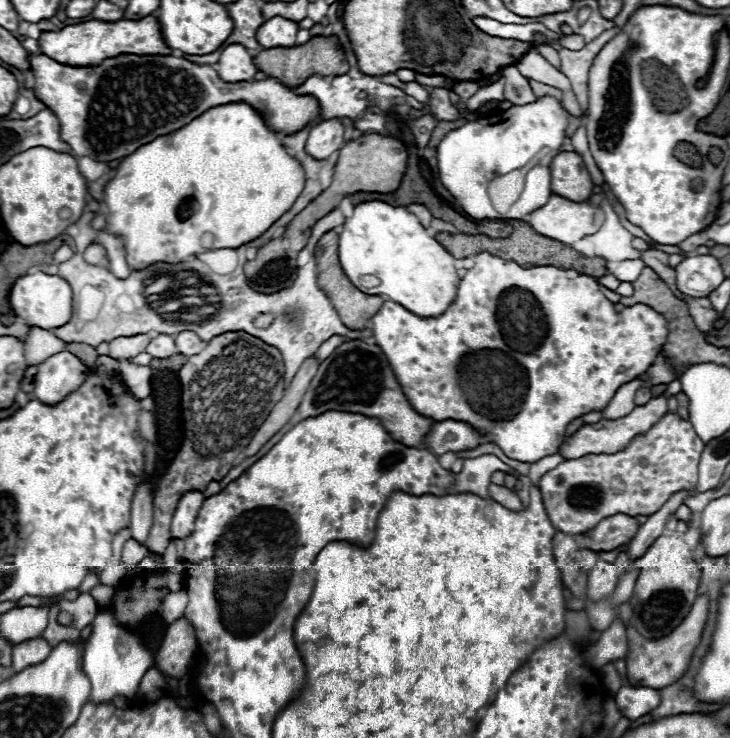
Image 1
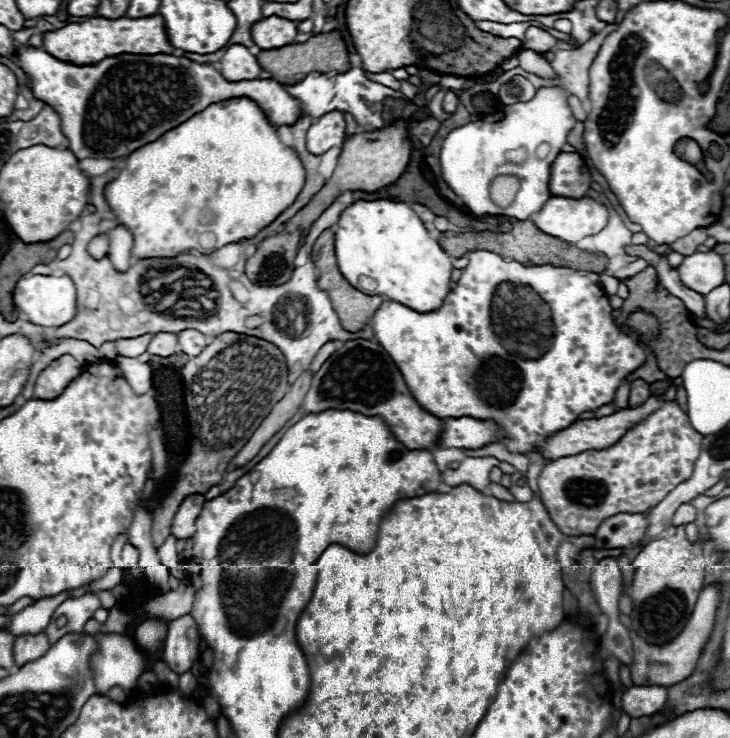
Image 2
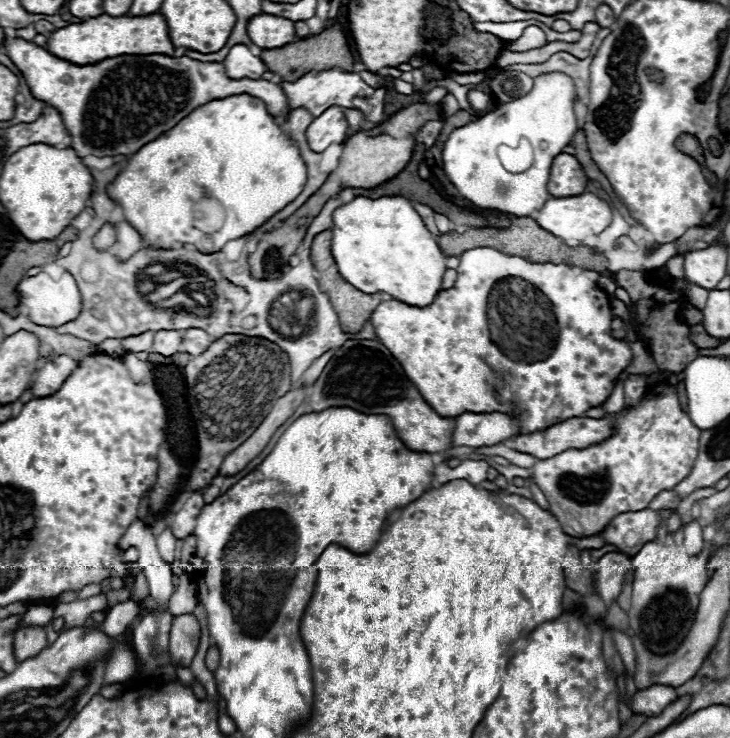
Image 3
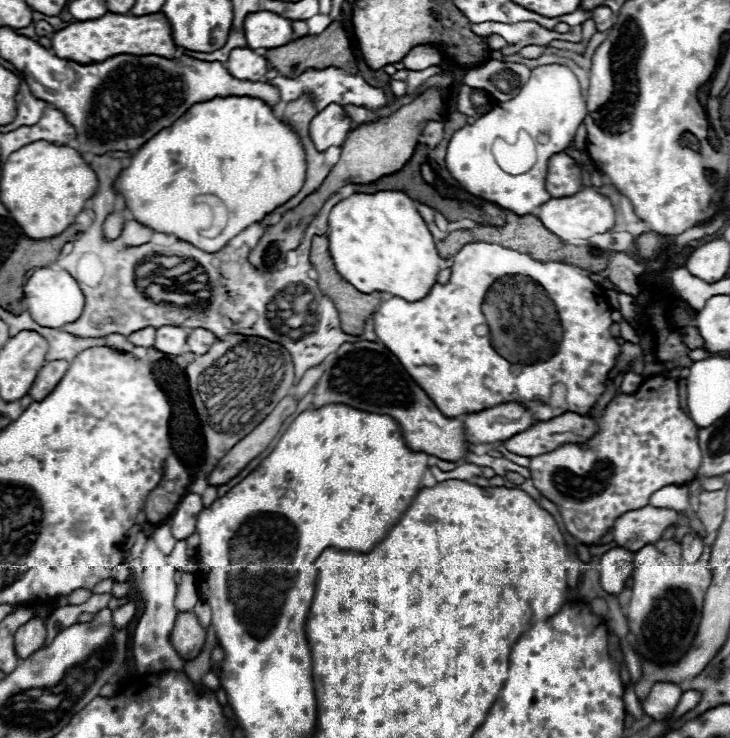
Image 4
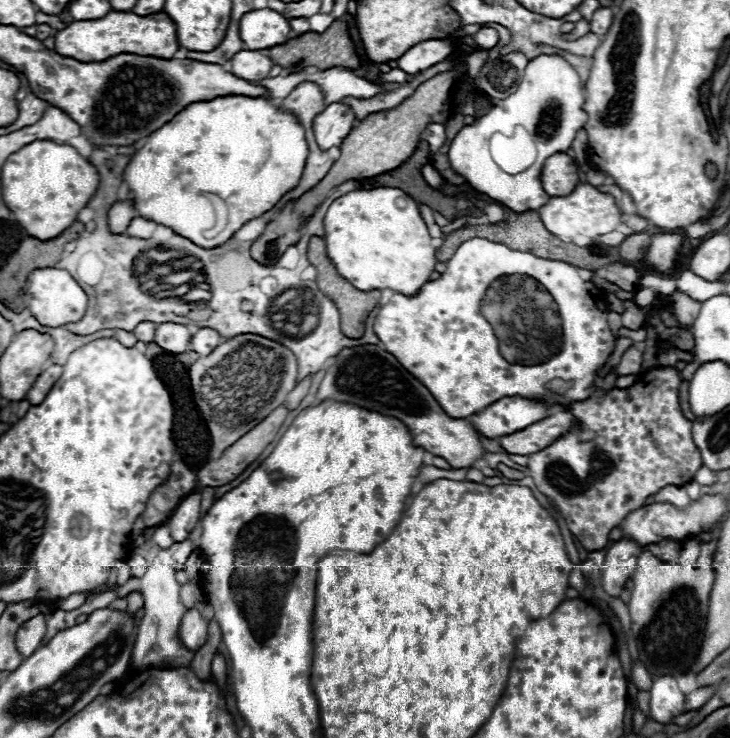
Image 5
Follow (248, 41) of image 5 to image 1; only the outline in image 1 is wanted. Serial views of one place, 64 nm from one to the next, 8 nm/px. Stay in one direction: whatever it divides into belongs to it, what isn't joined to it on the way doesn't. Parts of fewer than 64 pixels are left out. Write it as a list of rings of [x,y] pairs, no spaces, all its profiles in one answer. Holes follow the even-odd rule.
[[[274,16],[258,28],[256,40],[264,48],[276,48],[276,46],[290,48],[296,44],[296,32],[298,32],[298,22]]]

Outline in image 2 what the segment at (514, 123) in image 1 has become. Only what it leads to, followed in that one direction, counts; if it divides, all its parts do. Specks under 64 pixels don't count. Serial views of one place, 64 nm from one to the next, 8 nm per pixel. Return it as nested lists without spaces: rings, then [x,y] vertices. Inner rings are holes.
[[[540,88],[530,102],[518,102],[504,106],[500,112],[490,114],[478,122],[468,122],[454,128],[440,146],[440,168],[444,182],[454,190],[454,194],[464,202],[464,206],[474,216],[484,214],[504,214],[518,220],[530,218],[538,212],[546,200],[552,196],[550,184],[550,164],[562,152],[566,136],[572,130],[576,118],[566,104],[566,92],[562,88]],[[524,146],[528,152],[526,162],[512,164],[506,160],[506,152]],[[516,174],[520,178],[520,190],[514,202],[500,210],[490,198],[490,184],[496,176]]]

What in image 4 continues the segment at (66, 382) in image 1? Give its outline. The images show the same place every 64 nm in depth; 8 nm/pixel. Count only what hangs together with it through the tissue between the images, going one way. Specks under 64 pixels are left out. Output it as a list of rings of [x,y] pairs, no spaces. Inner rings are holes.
[[[66,360],[46,362],[46,364],[42,366],[42,370],[38,372],[32,388],[30,388],[30,396],[32,396],[34,400],[46,398],[46,396],[58,386],[58,382],[60,382],[62,376],[66,374],[68,366],[70,366],[70,362],[66,362]]]

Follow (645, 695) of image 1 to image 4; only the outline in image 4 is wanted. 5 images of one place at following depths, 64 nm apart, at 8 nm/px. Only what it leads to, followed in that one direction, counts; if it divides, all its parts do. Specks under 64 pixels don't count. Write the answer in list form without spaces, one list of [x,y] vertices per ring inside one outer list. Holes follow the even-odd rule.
[[[656,682],[646,696],[646,700],[640,702],[644,714],[652,716],[654,720],[662,720],[668,712],[672,712],[682,696],[682,690],[678,684],[670,682]]]

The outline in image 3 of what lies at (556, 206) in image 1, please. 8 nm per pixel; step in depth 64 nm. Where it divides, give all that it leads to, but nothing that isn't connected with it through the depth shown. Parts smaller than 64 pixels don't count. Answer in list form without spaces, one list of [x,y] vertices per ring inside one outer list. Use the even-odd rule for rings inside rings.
[[[584,192],[580,196],[566,196],[566,198],[550,198],[538,212],[530,214],[538,226],[542,226],[546,232],[562,238],[566,244],[576,246],[580,240],[584,240],[586,236],[592,234],[600,234],[606,226],[610,226],[612,222],[612,210],[608,206],[608,202],[600,200],[598,196]]]

